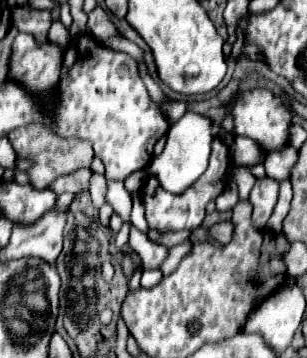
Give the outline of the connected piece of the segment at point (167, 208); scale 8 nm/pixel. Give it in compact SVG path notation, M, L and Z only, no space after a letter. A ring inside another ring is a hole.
M215 138L213 140L213 154L209 160L209 168L197 178L197 182L187 188L183 194L169 194L163 192L163 188L155 186L151 180L145 184L143 188L143 202L145 202L145 216L149 222L149 228L157 228L157 230L195 230L201 226L203 218L205 218L205 206L207 202L215 200L223 188L225 188L225 180L229 176L231 170L231 158L229 158L229 150L227 146ZM153 186L153 188L151 188Z

